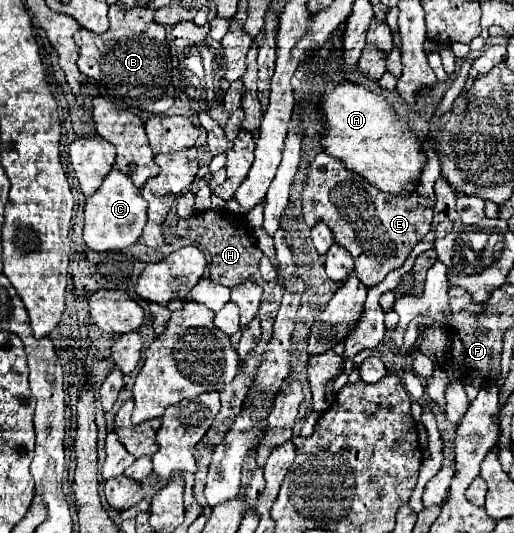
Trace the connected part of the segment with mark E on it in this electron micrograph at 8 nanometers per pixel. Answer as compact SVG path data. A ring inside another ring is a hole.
M318 153L316 159L310 163L308 167L308 183L302 191L302 215L308 227L314 227L316 223L326 223L330 227L330 231L334 233L336 243L340 243L342 247L346 247L354 261L356 261L356 275L358 279L366 285L366 287L374 287L378 285L390 271L398 269L404 265L404 261L408 259L410 251L414 249L414 245L430 231L432 225L432 203L428 207L420 205L420 195L418 193L408 193L404 197L394 197L390 193L384 193L380 189L376 189L372 183L368 183L364 177L360 177L354 171L348 171L346 165L336 159L330 157L326 153Z

